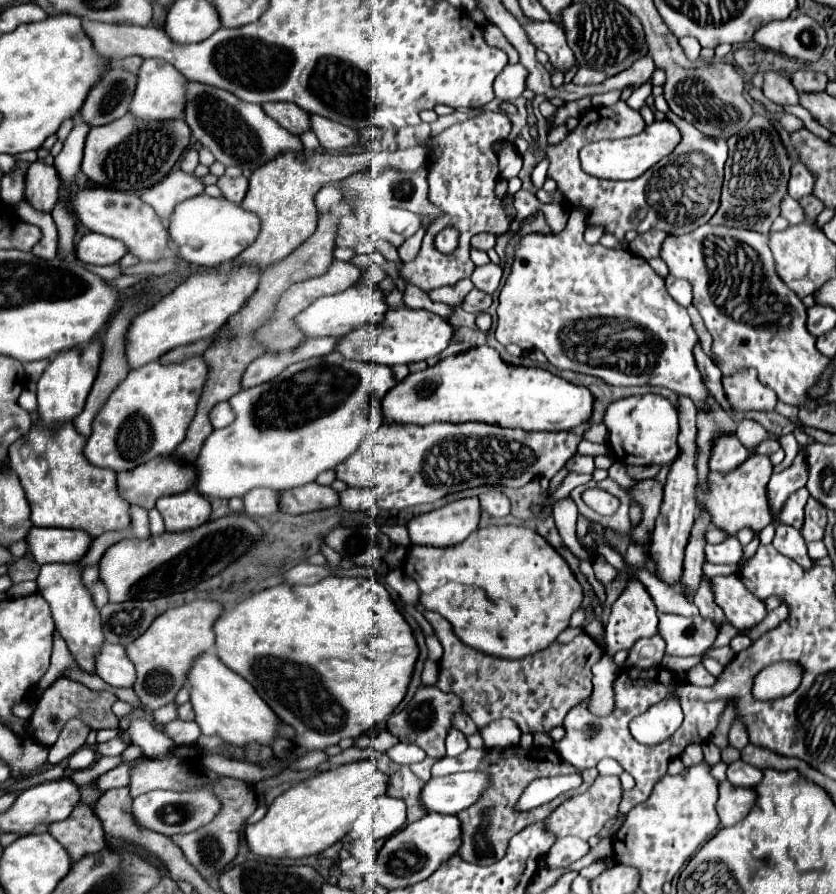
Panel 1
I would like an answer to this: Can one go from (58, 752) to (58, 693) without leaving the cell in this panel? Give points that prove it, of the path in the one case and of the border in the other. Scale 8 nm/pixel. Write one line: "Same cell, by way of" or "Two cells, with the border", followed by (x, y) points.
Two cells, with the border (49, 748), (58, 740), (61, 730), (64, 728), (64, 725), (70, 719), (78, 718), (82, 721), (85, 721), (91, 727), (91, 730)

